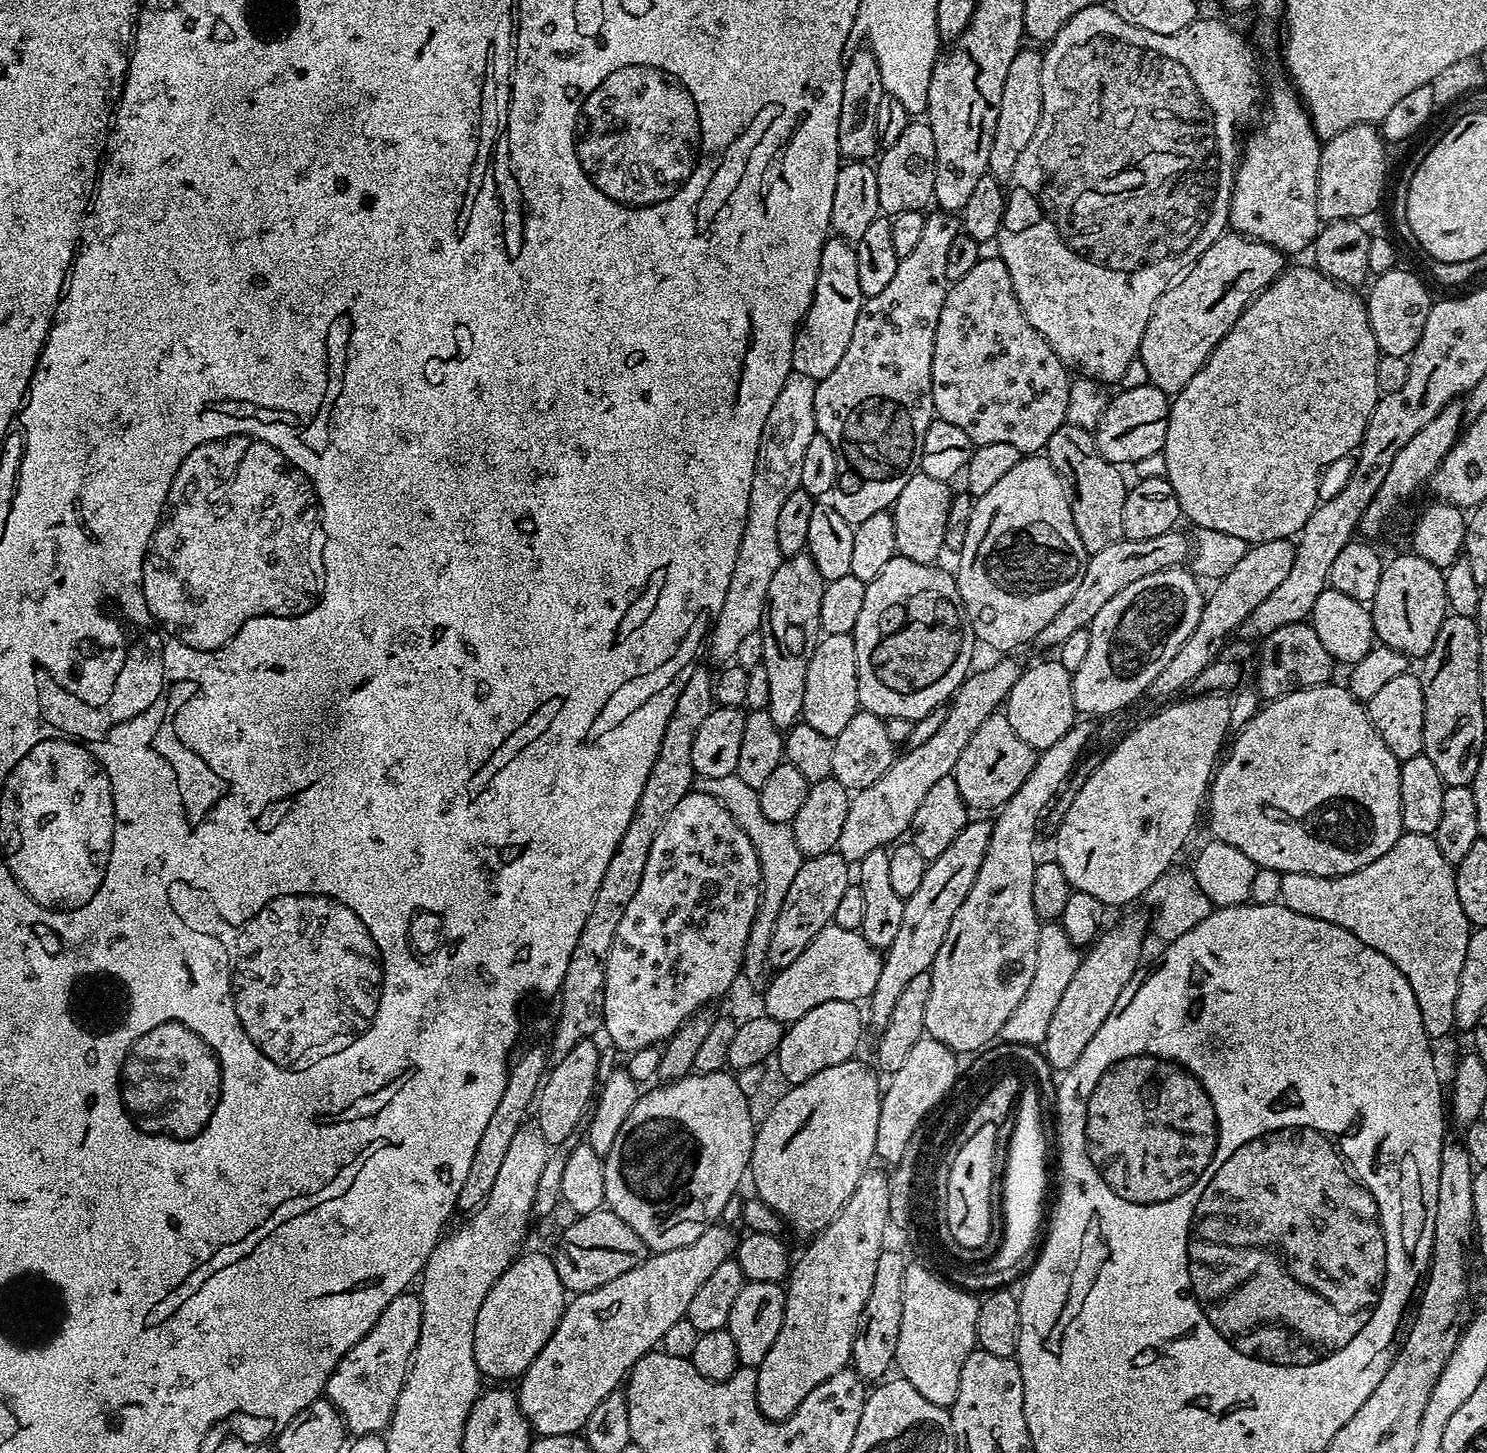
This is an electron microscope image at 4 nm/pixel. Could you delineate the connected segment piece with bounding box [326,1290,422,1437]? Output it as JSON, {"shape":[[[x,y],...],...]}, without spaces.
{"shape":[[[415,1291],[404,1292],[370,1326],[370,1330],[338,1362],[330,1374],[326,1398],[340,1412],[345,1429],[353,1437],[380,1434],[392,1421],[398,1394],[408,1377],[412,1356],[418,1346],[418,1334],[422,1330],[422,1306]]]}

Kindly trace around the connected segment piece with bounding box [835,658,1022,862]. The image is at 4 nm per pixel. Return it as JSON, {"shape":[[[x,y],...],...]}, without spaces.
{"shape":[[[1000,658],[997,664],[965,676],[954,699],[947,705],[946,722],[938,726],[938,734],[934,734],[934,738],[929,738],[923,746],[908,748],[905,756],[897,755],[890,770],[886,770],[878,782],[866,786],[849,799],[842,838],[838,838],[835,847],[842,859],[859,862],[866,858],[866,854],[870,854],[870,850],[887,849],[895,845],[903,837],[900,835],[903,832],[905,835],[911,829],[914,814],[918,814],[918,806],[922,806],[922,798],[926,798],[926,793],[938,783],[938,778],[955,773],[958,754],[966,750],[978,726],[982,726],[982,722],[986,722],[986,718],[993,716],[1007,701],[1008,691],[1014,682],[1018,682],[1022,664],[1008,659],[1012,658]]]}

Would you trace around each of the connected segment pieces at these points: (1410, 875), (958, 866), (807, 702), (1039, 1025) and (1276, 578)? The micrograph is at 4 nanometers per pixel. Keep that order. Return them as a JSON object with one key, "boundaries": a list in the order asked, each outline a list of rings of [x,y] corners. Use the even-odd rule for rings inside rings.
{"boundaries":[[[[1404,832],[1382,858],[1345,876],[1285,872],[1279,903],[1298,914],[1334,922],[1362,938],[1366,946],[1386,954],[1410,982],[1429,1037],[1444,1036],[1456,1028],[1454,1002],[1470,925],[1458,902],[1456,869],[1442,858],[1433,837]]],[[[973,819],[938,854],[938,858],[930,861],[926,874],[922,874],[922,882],[918,890],[910,894],[904,901],[902,910],[902,926],[894,937],[894,942],[883,953],[882,974],[878,974],[878,982],[874,986],[871,996],[866,1001],[868,1012],[866,1020],[882,1030],[890,1022],[890,1014],[894,1014],[894,1005],[898,1003],[898,997],[902,990],[913,978],[931,969],[938,949],[942,946],[942,938],[946,938],[946,930],[950,930],[950,922],[954,922],[954,914],[958,914],[958,906],[966,902],[966,894],[970,894],[970,886],[974,886],[974,878],[978,878],[978,870],[982,866],[982,858],[988,849],[991,823],[986,819]]],[[[830,634],[816,641],[810,666],[806,666],[806,694],[802,698],[803,723],[835,738],[860,708],[858,698],[858,654],[852,634]]],[[[1041,923],[1038,934],[1038,966],[1034,970],[1034,978],[1030,981],[1030,990],[1026,990],[1026,998],[1018,1002],[1014,1014],[1010,1014],[1010,1018],[1006,1018],[1006,1026],[1002,1026],[999,1039],[1005,1045],[1043,1045],[1046,1038],[1046,1026],[1054,1014],[1054,1006],[1058,1006],[1058,998],[1062,998],[1070,978],[1074,978],[1076,967],[1081,959],[1081,953],[1066,938],[1059,923]]],[[[1291,539],[1251,545],[1238,564],[1218,580],[1215,585],[1217,588],[1212,593],[1207,593],[1200,621],[1198,626],[1194,626],[1194,634],[1190,634],[1190,638],[1182,642],[1178,654],[1174,654],[1162,674],[1154,678],[1147,695],[1160,700],[1163,696],[1174,695],[1175,692],[1183,693],[1188,684],[1194,682],[1194,678],[1198,678],[1198,674],[1202,674],[1202,670],[1206,670],[1206,666],[1210,666],[1221,655],[1219,640],[1226,639],[1231,632],[1235,633],[1244,619],[1258,606],[1262,606],[1262,602],[1266,602],[1266,598],[1270,598],[1274,589],[1289,576],[1294,566],[1295,553],[1296,546]]]]}

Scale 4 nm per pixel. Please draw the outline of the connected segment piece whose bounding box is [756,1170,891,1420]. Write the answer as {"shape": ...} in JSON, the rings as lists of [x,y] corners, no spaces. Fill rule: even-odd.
{"shape":[[[875,1170],[864,1172],[862,1178],[858,1178],[858,1186],[854,1186],[854,1194],[850,1194],[846,1206],[842,1206],[840,1213],[805,1243],[808,1245],[797,1260],[795,1257],[786,1281],[782,1330],[778,1330],[778,1338],[774,1338],[770,1354],[762,1358],[760,1367],[756,1369],[756,1401],[760,1413],[768,1420],[790,1418],[790,1414],[798,1410],[802,1398],[806,1398],[806,1394],[810,1394],[814,1386],[822,1386],[826,1378],[849,1367],[862,1310],[866,1306],[866,1298],[870,1298],[870,1290],[874,1287],[878,1258],[886,1248],[884,1231],[890,1228],[890,1188],[887,1175],[883,1176]]]}

